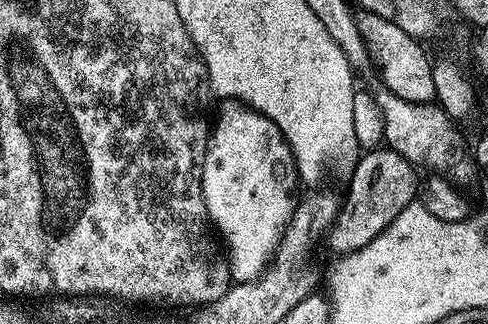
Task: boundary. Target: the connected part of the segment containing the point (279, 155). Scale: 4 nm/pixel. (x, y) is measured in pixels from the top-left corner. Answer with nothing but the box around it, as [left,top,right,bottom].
[200,102,300,283]

